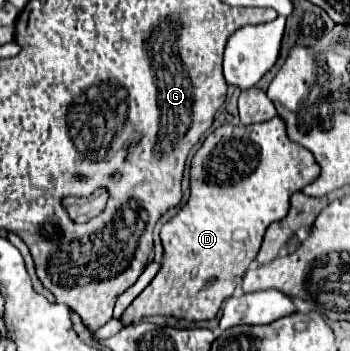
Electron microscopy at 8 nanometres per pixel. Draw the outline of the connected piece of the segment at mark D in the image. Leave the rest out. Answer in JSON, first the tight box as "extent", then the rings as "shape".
{"extent":[120,116,320,326],"shape":[[[274,116],[262,124],[250,126],[220,126],[216,128],[192,158],[190,166],[190,200],[180,208],[180,212],[170,218],[160,232],[164,246],[164,258],[154,280],[140,292],[140,296],[126,308],[120,322],[130,326],[146,316],[174,316],[190,322],[212,320],[222,302],[232,296],[238,280],[248,270],[250,262],[256,258],[262,236],[272,222],[278,222],[288,212],[288,200],[296,190],[316,180],[320,166],[316,164],[310,150],[300,144],[292,144],[286,136],[284,120]]]}

